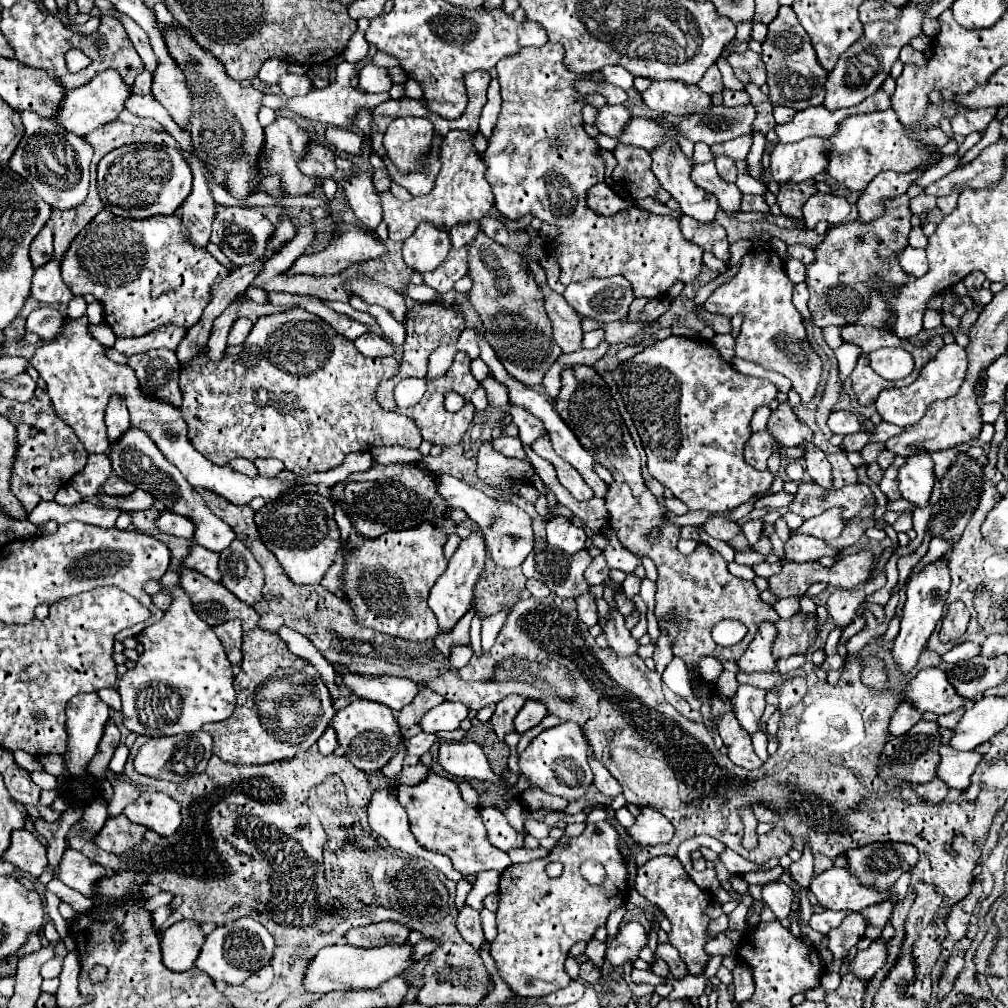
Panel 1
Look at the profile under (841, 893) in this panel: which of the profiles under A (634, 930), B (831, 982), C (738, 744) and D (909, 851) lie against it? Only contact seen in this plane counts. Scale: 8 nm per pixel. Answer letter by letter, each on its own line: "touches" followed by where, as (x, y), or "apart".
A: apart
B: apart
C: apart
D: touches (866, 885)

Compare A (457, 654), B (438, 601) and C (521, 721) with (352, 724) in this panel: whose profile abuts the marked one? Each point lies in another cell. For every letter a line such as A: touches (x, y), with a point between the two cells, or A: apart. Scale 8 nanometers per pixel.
A: apart
B: apart
C: apart

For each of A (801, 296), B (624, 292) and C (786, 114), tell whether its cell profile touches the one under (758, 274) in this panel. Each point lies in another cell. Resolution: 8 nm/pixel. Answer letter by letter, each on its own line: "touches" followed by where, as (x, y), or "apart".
A: touches (795, 306)
B: apart
C: apart

